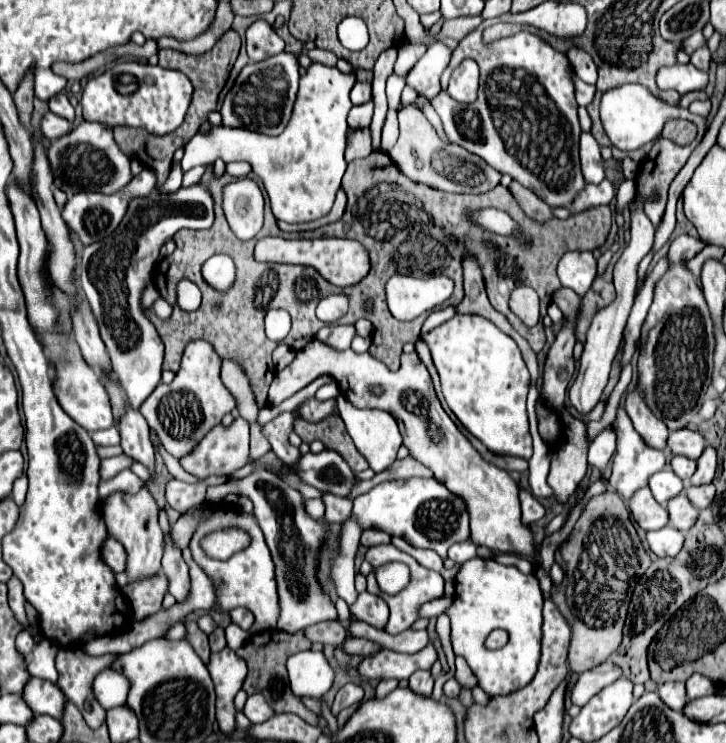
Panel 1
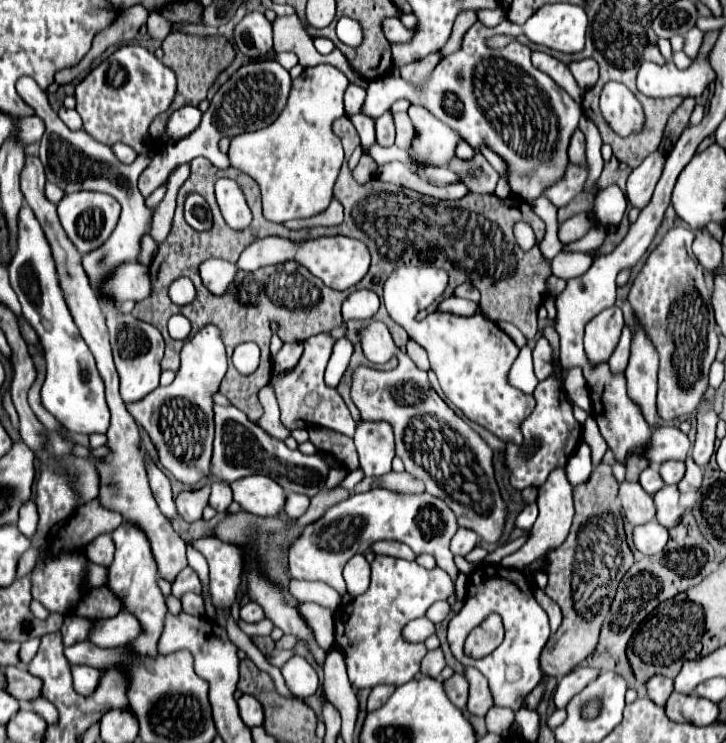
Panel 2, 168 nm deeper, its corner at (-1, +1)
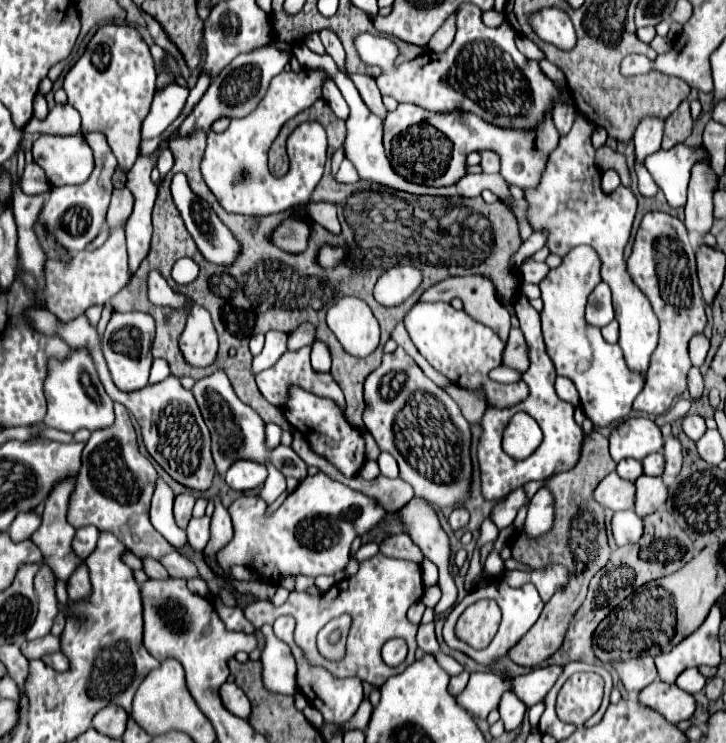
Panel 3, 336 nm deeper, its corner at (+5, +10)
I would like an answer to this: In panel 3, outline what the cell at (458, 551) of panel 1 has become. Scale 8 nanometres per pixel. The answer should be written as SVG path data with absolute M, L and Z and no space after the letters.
M456 506L456 508L452 510L452 514L448 516L448 524L450 524L452 530L464 528L464 526L468 524L468 510L466 510L464 506Z

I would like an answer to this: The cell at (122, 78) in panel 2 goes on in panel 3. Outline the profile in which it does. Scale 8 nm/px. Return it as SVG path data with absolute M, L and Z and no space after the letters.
M102 26L90 40L82 58L64 76L68 104L82 116L82 134L102 132L108 138L118 166L130 170L140 152L140 128L150 112L156 90L156 66L138 30L130 26Z

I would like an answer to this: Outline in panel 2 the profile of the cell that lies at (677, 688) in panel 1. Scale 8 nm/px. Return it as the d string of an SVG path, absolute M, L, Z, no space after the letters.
M652 675L648 681L646 681L646 689L648 689L648 697L664 707L666 705L666 697L670 697L670 693L674 691L674 683L672 679L664 677L664 675Z

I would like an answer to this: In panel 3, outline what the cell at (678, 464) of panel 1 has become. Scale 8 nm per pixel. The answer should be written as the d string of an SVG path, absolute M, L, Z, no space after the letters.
M660 452L646 456L642 460L642 464L644 464L644 474L648 474L648 476L662 476L662 472L664 472L664 456Z

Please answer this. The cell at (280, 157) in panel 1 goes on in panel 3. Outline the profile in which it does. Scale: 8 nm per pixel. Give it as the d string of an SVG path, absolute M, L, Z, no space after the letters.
M304 68L302 72L292 72L292 70L282 72L272 80L264 100L252 114L248 114L246 118L230 120L228 130L222 134L214 132L207 134L202 174L208 188L226 212L268 216L310 202L310 196L316 184L320 182L326 164L326 152L320 148L320 144L308 146L308 152L314 152L312 156L302 154L302 160L296 160L296 166L292 166L296 178L272 176L268 170L268 150L276 140L280 128L290 118L294 118L302 110L308 110L316 100L322 98L324 80L332 80L332 76L328 72L324 74L320 68Z

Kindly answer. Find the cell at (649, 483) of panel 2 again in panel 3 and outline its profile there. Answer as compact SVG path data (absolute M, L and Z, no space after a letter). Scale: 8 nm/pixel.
M628 458L628 460L622 460L622 462L618 464L616 472L618 472L624 480L634 482L634 480L636 480L636 476L642 476L642 474L644 474L644 468L642 468L642 464L640 464L638 460Z

